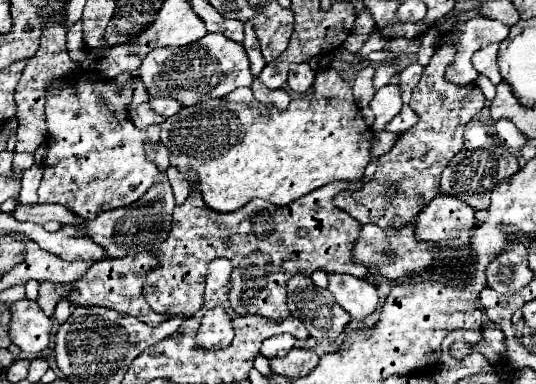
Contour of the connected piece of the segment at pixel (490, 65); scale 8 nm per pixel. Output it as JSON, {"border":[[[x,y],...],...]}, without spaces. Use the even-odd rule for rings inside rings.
{"border":[[[488,45],[472,57],[472,65],[478,69],[478,73],[486,75],[494,85],[502,81],[498,73],[498,65],[496,65],[496,53],[498,53],[498,45]]]}

